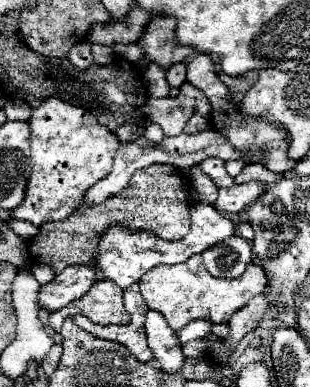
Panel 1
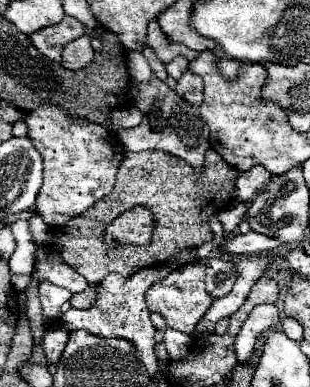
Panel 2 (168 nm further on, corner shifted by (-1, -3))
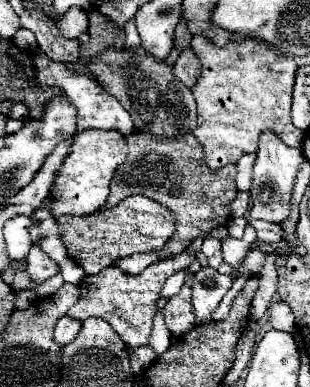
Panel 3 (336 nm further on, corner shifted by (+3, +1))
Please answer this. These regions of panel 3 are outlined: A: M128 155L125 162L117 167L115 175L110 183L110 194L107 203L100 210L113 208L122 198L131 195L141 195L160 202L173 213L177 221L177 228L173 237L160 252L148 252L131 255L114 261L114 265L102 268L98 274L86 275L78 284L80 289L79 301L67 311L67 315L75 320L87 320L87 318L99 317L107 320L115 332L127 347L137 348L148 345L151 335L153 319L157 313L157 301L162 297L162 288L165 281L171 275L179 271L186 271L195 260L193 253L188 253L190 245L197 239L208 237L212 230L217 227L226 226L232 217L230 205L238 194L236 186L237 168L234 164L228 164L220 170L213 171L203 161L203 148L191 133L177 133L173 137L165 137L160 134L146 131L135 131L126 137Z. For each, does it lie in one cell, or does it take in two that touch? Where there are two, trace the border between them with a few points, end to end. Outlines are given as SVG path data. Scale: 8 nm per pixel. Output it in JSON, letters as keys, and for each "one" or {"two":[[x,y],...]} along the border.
{"A":{"two":[[187,251],[183,250],[170,257],[154,261],[138,273],[133,274],[114,265]]}}

